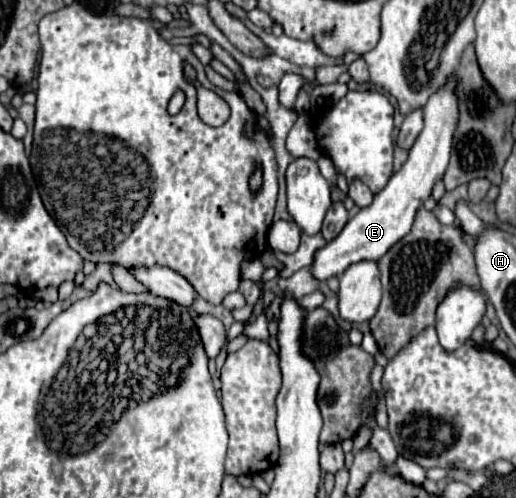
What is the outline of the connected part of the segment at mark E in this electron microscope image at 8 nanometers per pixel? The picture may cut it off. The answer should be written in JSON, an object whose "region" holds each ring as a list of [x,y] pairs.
{"region":[[[449,80],[439,92],[435,92],[429,102],[423,108],[425,114],[425,126],[419,134],[419,138],[415,140],[413,148],[409,150],[409,160],[403,164],[403,168],[391,176],[391,180],[387,182],[387,186],[377,192],[373,196],[373,202],[367,208],[361,208],[347,224],[345,228],[339,232],[339,236],[335,236],[331,242],[327,242],[323,248],[319,248],[313,256],[311,262],[311,274],[317,280],[329,280],[331,276],[339,276],[343,270],[347,270],[351,264],[361,262],[361,260],[379,260],[395,242],[399,242],[413,226],[415,214],[419,210],[419,206],[423,206],[423,202],[431,196],[431,190],[435,186],[435,182],[445,174],[445,168],[449,164],[449,154],[451,154],[451,142],[453,142],[453,132],[455,132],[455,124],[457,124],[457,98],[455,98],[455,80]]]}

